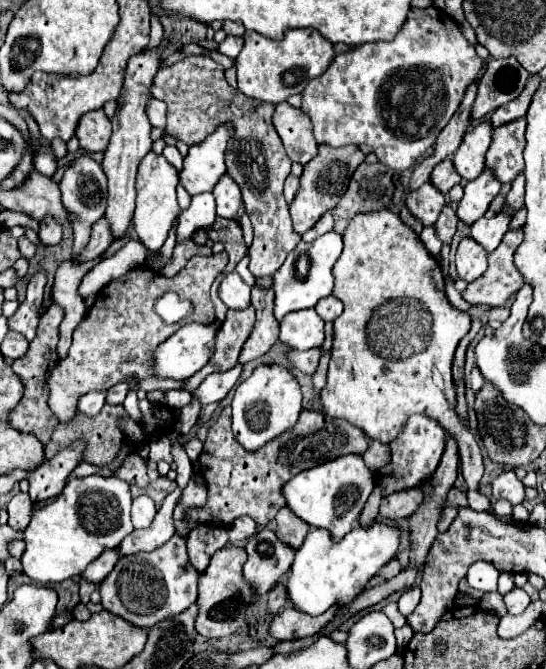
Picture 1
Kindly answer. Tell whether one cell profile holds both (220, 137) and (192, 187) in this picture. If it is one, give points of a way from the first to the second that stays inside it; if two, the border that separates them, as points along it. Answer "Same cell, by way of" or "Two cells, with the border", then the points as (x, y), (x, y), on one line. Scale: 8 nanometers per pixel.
Same cell, by way of (202, 162)

